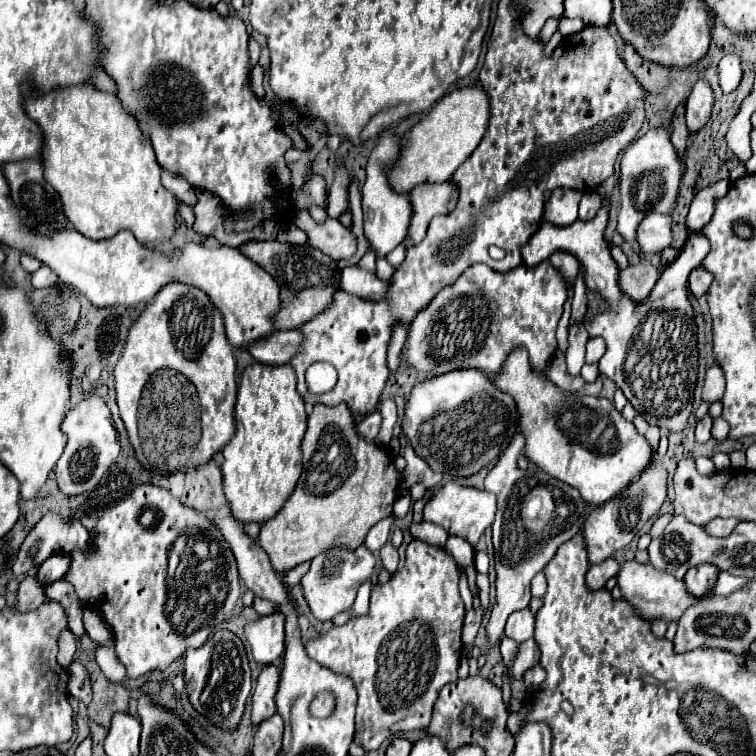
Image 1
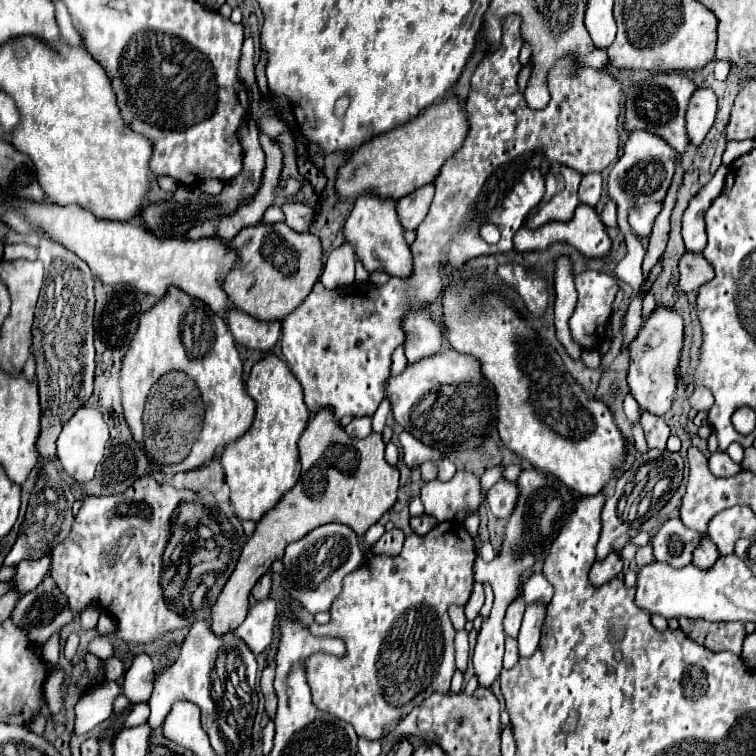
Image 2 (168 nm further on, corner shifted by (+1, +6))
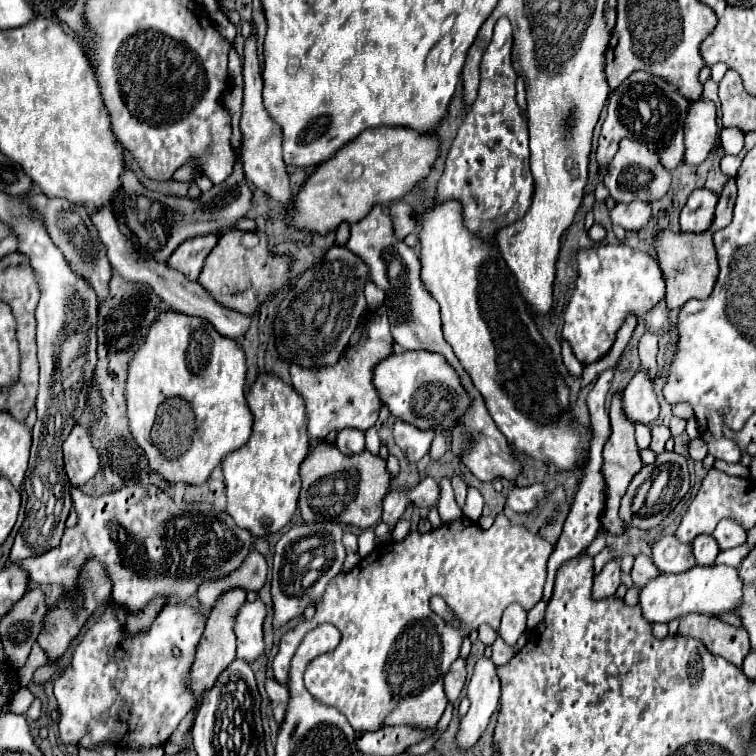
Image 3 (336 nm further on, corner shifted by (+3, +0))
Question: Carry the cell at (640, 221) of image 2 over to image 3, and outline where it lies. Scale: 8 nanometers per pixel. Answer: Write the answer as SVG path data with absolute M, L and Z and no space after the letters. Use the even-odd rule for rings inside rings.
M634 200L630 204L616 204L610 210L610 218L612 218L612 224L620 224L622 228L636 232L650 218L650 204L640 202L640 200Z

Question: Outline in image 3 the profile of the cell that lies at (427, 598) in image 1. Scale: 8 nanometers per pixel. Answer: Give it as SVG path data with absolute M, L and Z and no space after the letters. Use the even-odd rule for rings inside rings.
M498 514L496 522L488 530L482 530L478 522L462 516L426 534L410 532L402 542L390 540L378 544L366 558L360 560L358 566L354 566L350 572L334 576L328 582L322 600L316 602L314 618L302 620L294 630L282 636L278 654L272 662L274 676L280 684L288 684L290 660L306 632L314 630L320 624L334 624L340 630L342 640L336 650L322 654L308 664L303 675L306 690L316 700L342 710L354 730L378 730L396 710L398 726L430 730L446 710L448 702L442 682L450 664L458 658L462 640L484 622L492 628L498 628L504 608L512 602L518 602L524 610L530 610L534 604L538 604L542 600L546 562L552 550L554 546L550 546L550 542L528 532L524 526L512 524L504 514ZM436 594L442 596L448 606L452 606L452 610L460 618L460 628L446 624L430 610L428 600Z

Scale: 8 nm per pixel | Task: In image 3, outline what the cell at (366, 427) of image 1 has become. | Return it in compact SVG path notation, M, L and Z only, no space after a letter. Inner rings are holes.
M342 430L336 438L336 448L344 454L358 454L364 450L364 432L360 430Z

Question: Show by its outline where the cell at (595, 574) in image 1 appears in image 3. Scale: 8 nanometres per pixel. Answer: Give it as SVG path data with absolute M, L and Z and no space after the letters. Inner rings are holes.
M610 560L600 574L594 576L594 598L608 598L614 596L620 586L620 564Z

